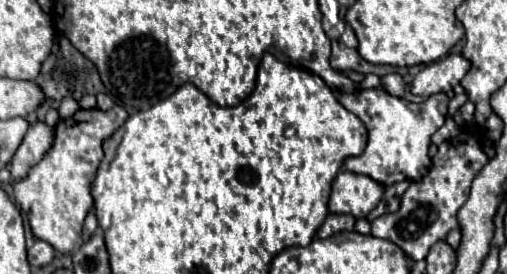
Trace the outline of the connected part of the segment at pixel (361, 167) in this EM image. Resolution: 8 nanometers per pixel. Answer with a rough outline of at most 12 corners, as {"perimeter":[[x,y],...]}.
{"perimeter":[[386,89],[342,93],[368,129],[346,169],[386,187],[420,179],[446,93],[422,103]]}

